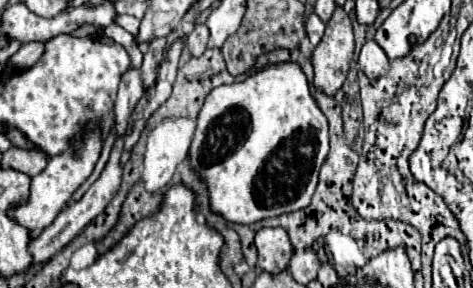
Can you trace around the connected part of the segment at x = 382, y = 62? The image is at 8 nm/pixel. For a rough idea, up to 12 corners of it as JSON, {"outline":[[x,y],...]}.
{"outline":[[374,40],[360,50],[358,66],[368,78],[388,70],[388,56]]}

